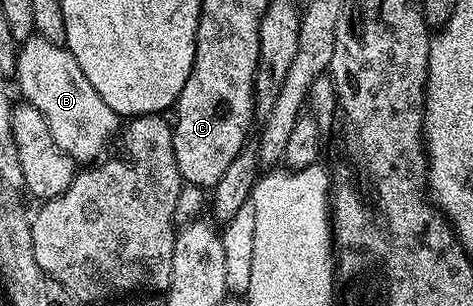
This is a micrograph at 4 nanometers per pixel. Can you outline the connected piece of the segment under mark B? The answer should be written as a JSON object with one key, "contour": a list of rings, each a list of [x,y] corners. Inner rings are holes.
{"contour":[[[38,35],[24,41],[17,53],[16,80],[18,86],[21,87],[22,94],[25,95],[22,97],[31,106],[35,106],[35,110],[39,110],[39,114],[43,114],[43,118],[47,118],[51,138],[55,138],[55,146],[59,146],[59,150],[63,150],[74,162],[93,162],[106,155],[105,147],[108,146],[109,139],[113,135],[115,135],[114,137],[118,135],[119,117],[115,110],[111,110],[111,106],[107,106],[107,102],[103,102],[103,98],[99,98],[95,86],[91,86],[91,82],[87,82],[87,74],[83,74],[83,70],[79,70],[79,62],[75,62],[68,47],[52,44]]]}

